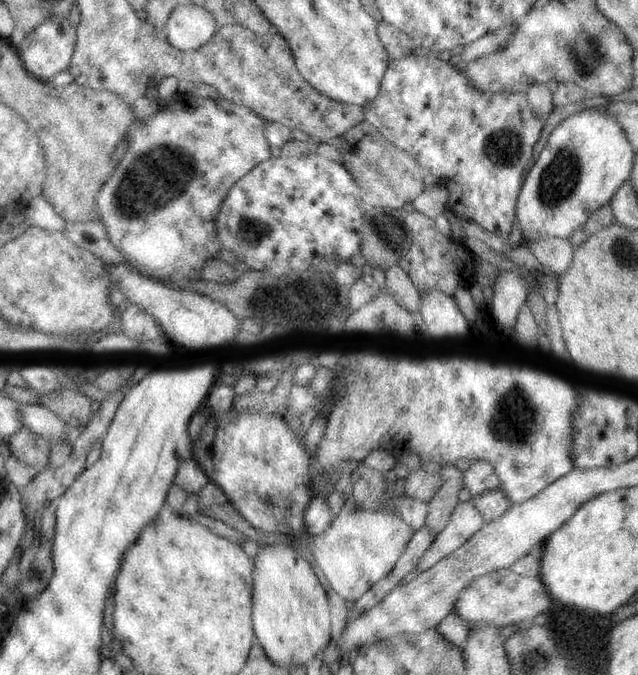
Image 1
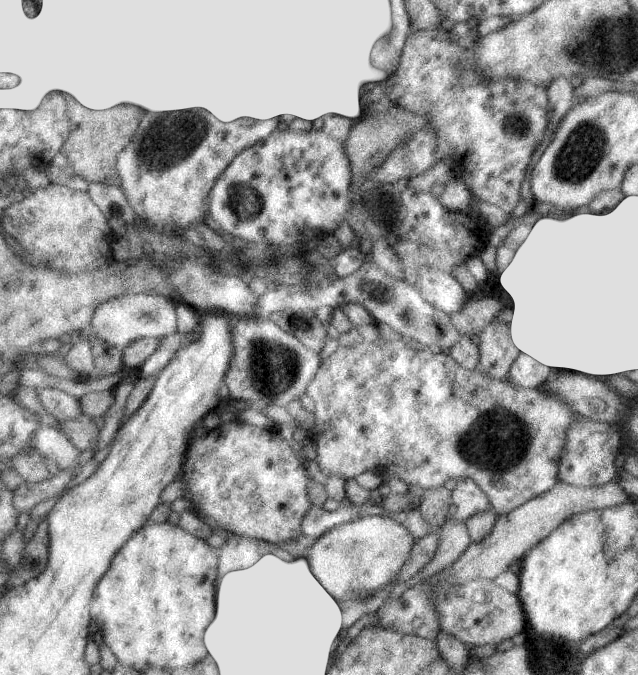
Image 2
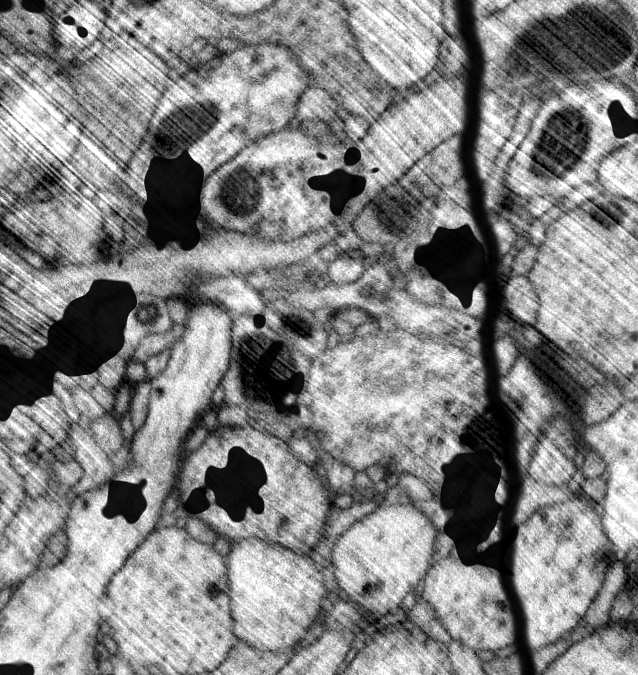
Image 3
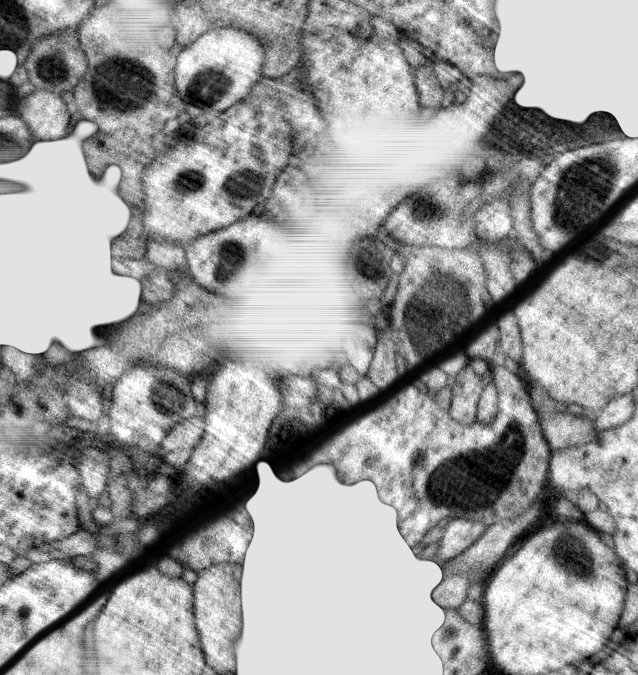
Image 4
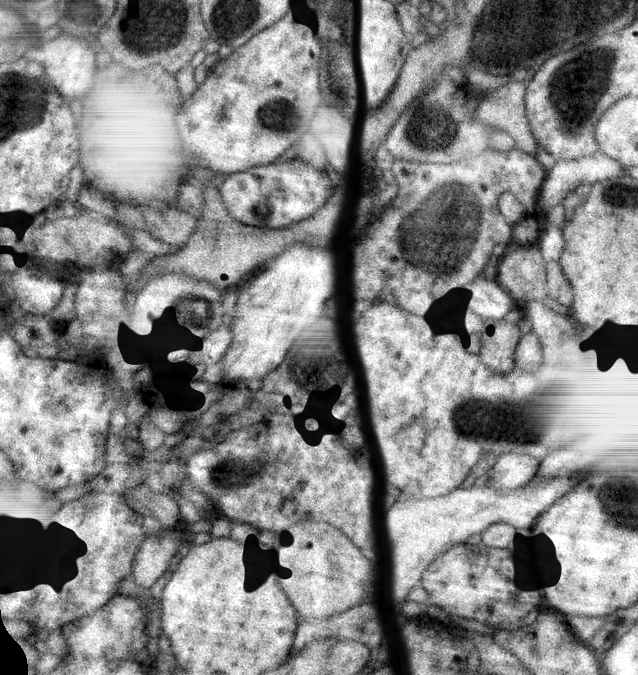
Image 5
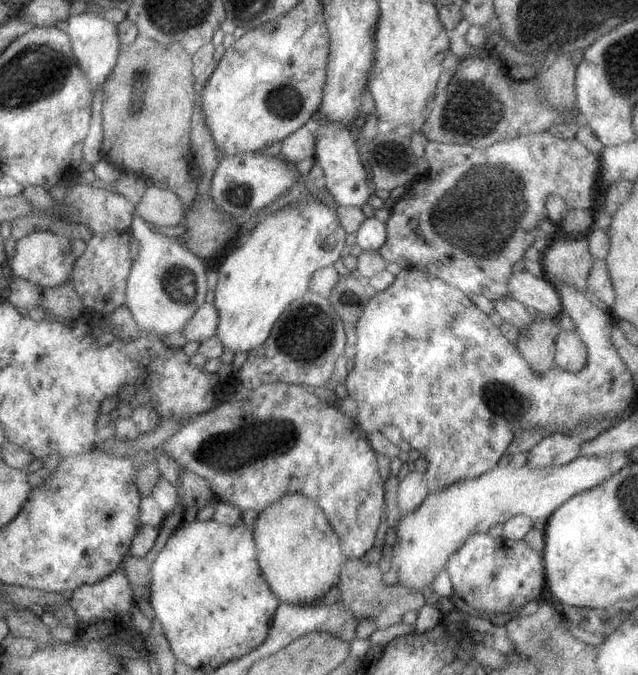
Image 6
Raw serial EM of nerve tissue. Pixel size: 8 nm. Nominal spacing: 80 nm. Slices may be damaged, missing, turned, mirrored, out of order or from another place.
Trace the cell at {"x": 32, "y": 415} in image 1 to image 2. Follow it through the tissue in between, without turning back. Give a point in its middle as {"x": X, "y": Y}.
{"x": 50, "y": 441}

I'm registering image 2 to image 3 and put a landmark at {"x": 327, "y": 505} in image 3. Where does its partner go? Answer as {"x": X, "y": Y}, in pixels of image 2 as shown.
{"x": 316, "y": 507}

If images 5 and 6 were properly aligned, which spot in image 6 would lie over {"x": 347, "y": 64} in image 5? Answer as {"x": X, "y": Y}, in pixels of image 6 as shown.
{"x": 355, "y": 62}

